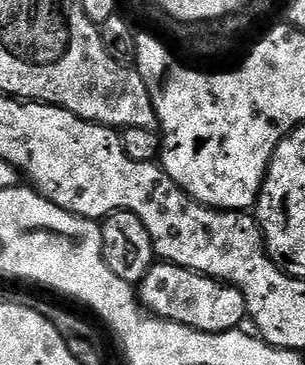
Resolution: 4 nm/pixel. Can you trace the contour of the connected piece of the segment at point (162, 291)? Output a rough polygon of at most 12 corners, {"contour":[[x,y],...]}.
{"contour":[[164,262],[139,285],[152,315],[200,332],[246,323],[240,288]]}

